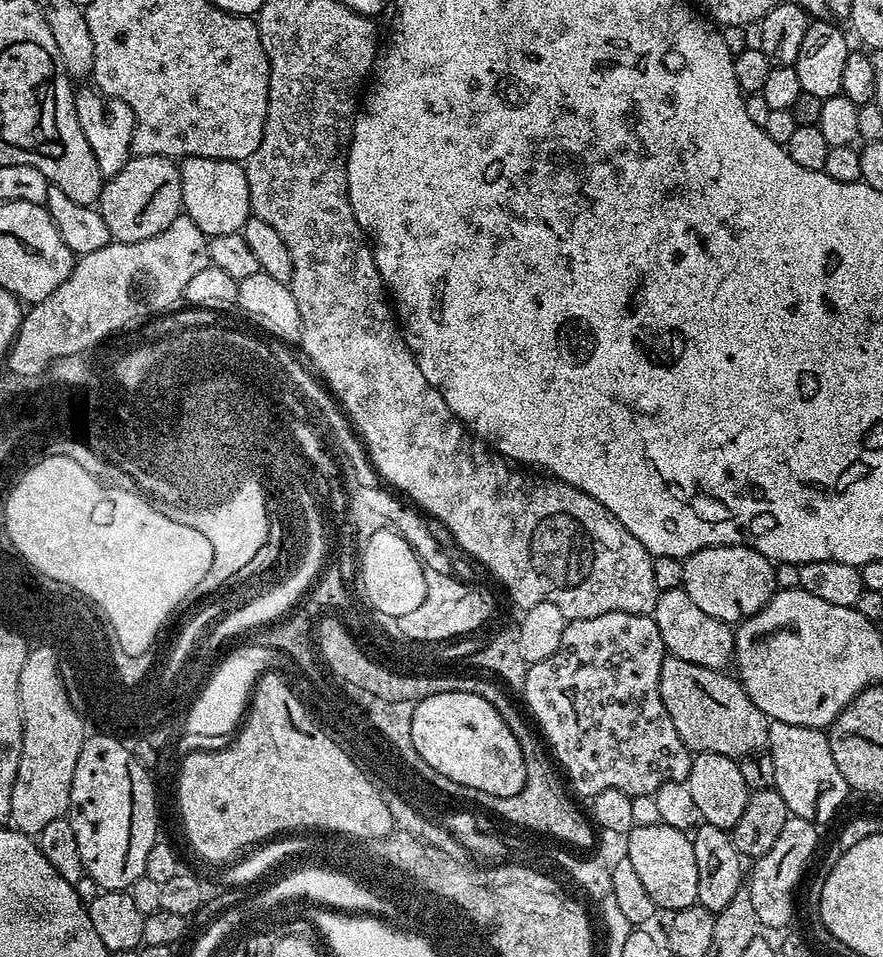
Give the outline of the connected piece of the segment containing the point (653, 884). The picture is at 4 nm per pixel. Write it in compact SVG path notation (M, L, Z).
M664 823L635 825L627 833L626 858L634 866L634 874L646 886L646 894L656 903L657 909L675 910L696 903L698 894L698 862L694 862L694 846L687 831L680 831Z

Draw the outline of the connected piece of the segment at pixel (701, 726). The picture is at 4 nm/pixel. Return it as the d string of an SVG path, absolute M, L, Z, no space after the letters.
M665 655L660 675L660 693L678 730L678 738L695 754L709 752L739 758L751 752L761 751L768 742L769 719L746 694L739 679L732 680L723 671L706 666L694 666L694 662L682 662L682 658Z

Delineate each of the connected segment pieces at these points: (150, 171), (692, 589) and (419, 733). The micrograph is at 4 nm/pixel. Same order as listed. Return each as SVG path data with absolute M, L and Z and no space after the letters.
M133 155L118 174L105 179L98 201L102 222L106 222L113 241L122 242L142 242L142 238L162 234L182 215L183 207L180 170L177 161L167 156Z
M727 544L726 546L710 546L698 550L694 554L683 557L682 566L683 590L690 594L690 598L710 618L718 618L729 626L739 625L742 620L749 620L758 610L762 610L770 602L770 598L778 591L775 582L775 570L773 561L768 560L758 550L742 546Z
M453 693L436 695L421 700L413 710L410 723L410 734L413 736L414 750L422 753L423 760L428 760L430 767L440 768L446 778L454 777L454 782L476 784L476 791L485 791L494 796L516 795L523 790L526 782L526 767L523 766L522 750L518 742L512 739L511 732L498 711L485 699L470 693Z

